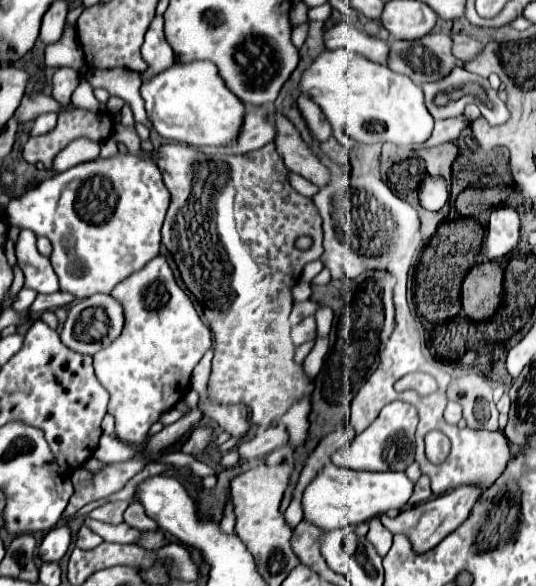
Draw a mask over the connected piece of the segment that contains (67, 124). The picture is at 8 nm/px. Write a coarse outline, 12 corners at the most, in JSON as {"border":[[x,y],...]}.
{"border":[[59,113],[53,131],[31,137],[25,161],[45,163],[77,137],[103,141],[113,133],[109,113]]}

